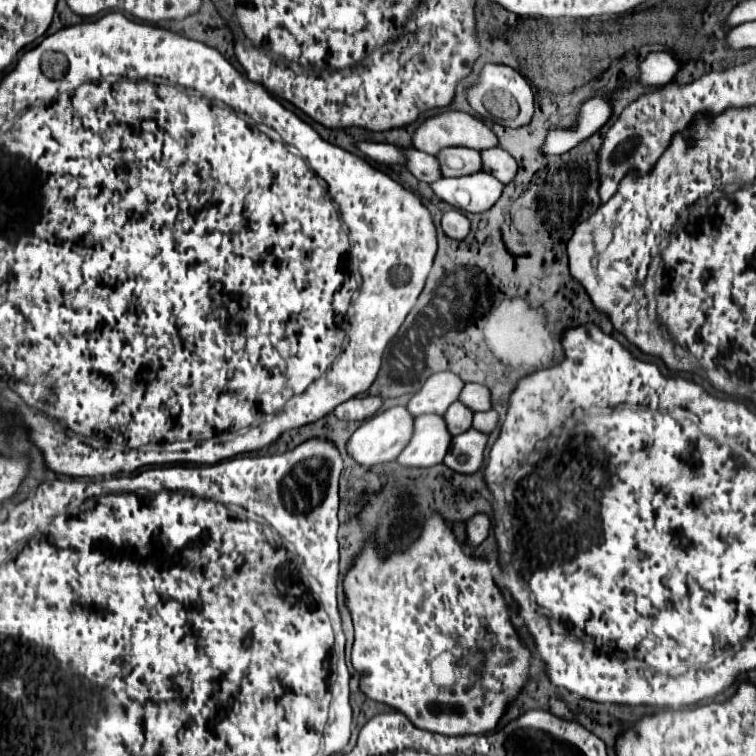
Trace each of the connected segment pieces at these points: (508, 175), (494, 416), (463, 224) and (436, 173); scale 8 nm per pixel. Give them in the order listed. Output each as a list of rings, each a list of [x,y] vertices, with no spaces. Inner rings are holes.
[[[503,148],[483,150],[481,156],[483,156],[483,170],[493,174],[503,184],[509,184],[513,180],[513,176],[517,174],[515,158],[509,152],[505,152]]]
[[[487,410],[487,412],[477,412],[473,418],[473,428],[479,432],[493,432],[499,424],[499,414],[495,410]]]
[[[449,210],[443,214],[441,228],[447,236],[451,236],[455,240],[463,240],[469,234],[471,224],[469,224],[469,218],[461,210]]]
[[[405,148],[405,160],[407,170],[421,182],[433,182],[441,178],[441,168],[437,168],[437,158],[425,152],[419,152],[415,148]]]

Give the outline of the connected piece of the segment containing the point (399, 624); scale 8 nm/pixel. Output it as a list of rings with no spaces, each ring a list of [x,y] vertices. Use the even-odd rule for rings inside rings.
[[[433,512],[433,516],[429,516],[429,520],[421,524],[421,536],[403,552],[391,552],[381,558],[381,552],[377,552],[377,548],[373,548],[373,544],[365,540],[361,552],[353,558],[353,564],[347,570],[343,592],[345,606],[355,626],[353,668],[359,674],[359,688],[367,698],[405,712],[405,716],[417,728],[427,732],[459,736],[491,732],[497,726],[507,706],[523,688],[525,674],[531,666],[531,652],[517,636],[517,630],[511,622],[511,608],[493,580],[489,562],[467,556],[459,546],[451,526],[445,524],[445,520],[437,516],[437,512]],[[455,572],[477,574],[457,576]],[[473,642],[477,642],[477,646],[487,646],[483,670],[475,684],[471,684],[471,668],[467,666],[467,662],[463,662],[463,650],[473,650]],[[441,652],[453,652],[457,660],[457,680],[449,690],[437,688],[431,682],[431,660]]]

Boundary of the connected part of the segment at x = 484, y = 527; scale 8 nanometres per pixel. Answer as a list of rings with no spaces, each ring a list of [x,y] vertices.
[[[477,514],[477,516],[473,516],[473,518],[467,522],[467,540],[469,540],[469,544],[471,544],[471,546],[481,544],[481,542],[487,538],[489,528],[491,528],[489,514]]]

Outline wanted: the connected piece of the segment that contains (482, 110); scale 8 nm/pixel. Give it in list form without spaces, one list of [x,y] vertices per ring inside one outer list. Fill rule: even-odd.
[[[487,64],[487,66],[483,68],[483,72],[481,72],[481,82],[479,82],[477,86],[469,88],[469,104],[471,104],[471,106],[475,108],[475,112],[481,114],[485,120],[495,120],[495,122],[499,122],[501,126],[509,126],[509,128],[527,126],[527,124],[531,122],[531,118],[533,118],[533,112],[535,112],[535,100],[533,100],[533,90],[531,90],[529,82],[527,82],[517,70],[513,70],[513,68],[505,66],[505,64]],[[497,90],[499,90],[499,92],[509,92],[509,94],[517,100],[517,104],[519,104],[519,114],[517,114],[515,120],[501,120],[501,118],[495,120],[495,116],[487,110],[485,98],[487,98],[487,94],[497,92]]]

